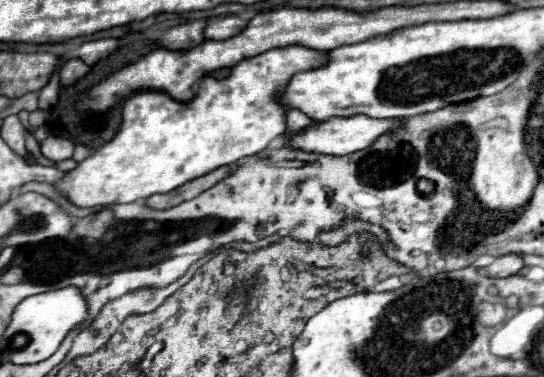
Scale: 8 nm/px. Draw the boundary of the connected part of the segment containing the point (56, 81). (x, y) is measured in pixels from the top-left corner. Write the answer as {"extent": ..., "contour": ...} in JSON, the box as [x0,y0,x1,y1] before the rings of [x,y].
{"extent":[38,70,60,110],"contour":[[[58,70],[52,74],[52,78],[48,80],[48,84],[38,92],[38,108],[40,110],[48,110],[58,102],[58,88],[60,88],[60,76]]]}

